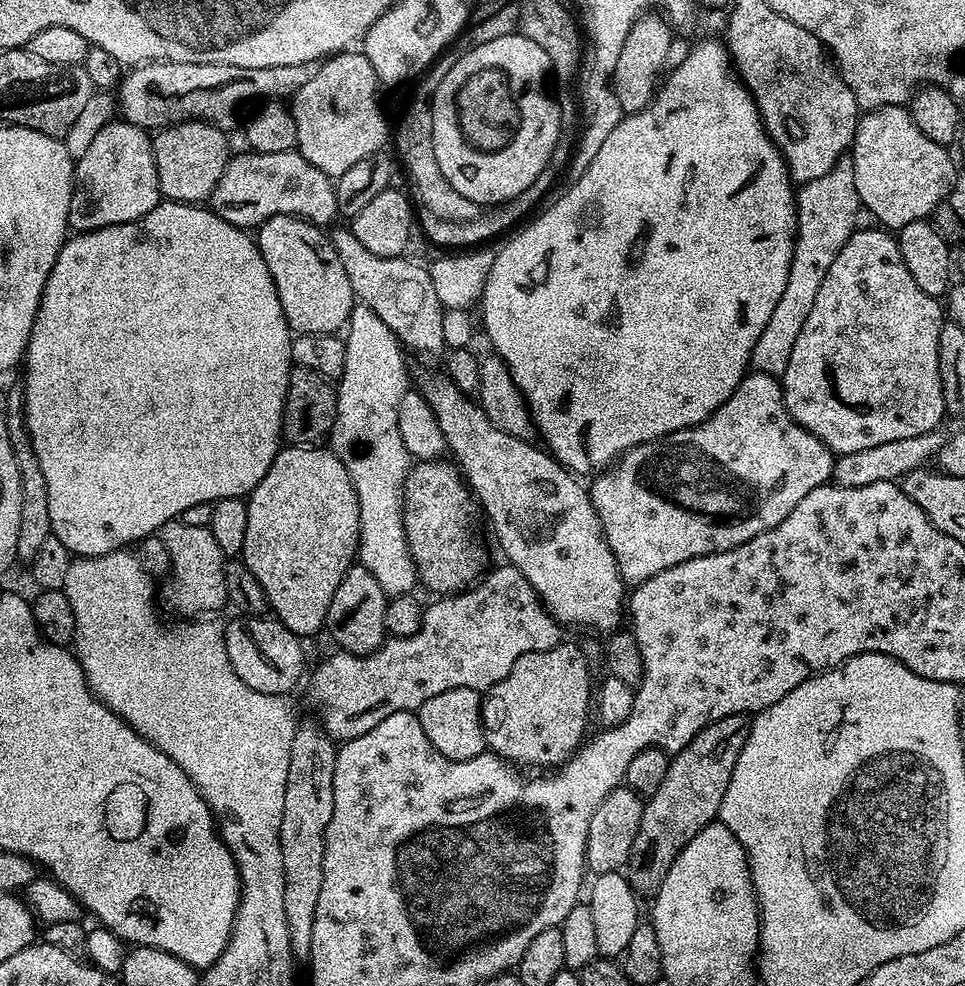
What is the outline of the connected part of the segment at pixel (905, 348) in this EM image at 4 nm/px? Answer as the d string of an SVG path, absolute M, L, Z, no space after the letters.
M861 227L853 232L846 246L838 250L838 258L834 258L826 279L823 280L822 286L818 286L814 306L810 309L810 314L806 314L806 322L798 333L798 342L794 342L794 350L790 350L790 362L786 362L786 370L782 377L784 405L790 418L794 418L798 426L810 430L810 434L819 438L831 452L841 456L854 454L854 450L867 450L869 446L882 446L882 442L895 442L897 438L914 438L918 434L937 431L941 427L940 419L945 419L946 416L938 354L938 334L946 323L945 309L937 297L926 294L926 290L918 290L918 282L910 278L906 262L902 262L899 239L883 227L871 227Z

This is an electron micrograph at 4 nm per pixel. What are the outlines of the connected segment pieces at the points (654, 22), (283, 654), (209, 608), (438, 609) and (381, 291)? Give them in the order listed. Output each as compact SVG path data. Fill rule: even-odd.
M640 15L630 26L630 34L626 34L626 42L622 42L622 54L618 54L618 62L612 71L612 93L618 98L620 111L624 114L640 112L652 102L658 91L658 81L665 71L664 63L672 52L673 27L663 15L648 15Z
M240 614L235 618L237 620L224 624L226 654L230 658L230 666L234 666L234 674L238 674L238 678L242 678L242 682L246 682L250 690L258 690L271 696L288 694L304 672L304 648L300 645L303 644L301 637L294 635L282 621L264 614Z
M177 518L163 524L158 535L172 563L167 583L168 600L173 610L185 612L188 618L200 618L205 614L216 614L220 607L225 607L228 604L224 577L226 557L211 530L202 526L186 526L183 518Z
M501 563L501 568L496 568L492 573L489 571L479 582L467 587L463 592L454 592L451 594L441 595L431 605L430 603L424 609L424 617L422 618L422 626L414 634L409 636L394 636L385 639L379 648L375 648L370 654L365 656L355 656L353 652L345 652L343 650L333 651L333 656L328 656L316 668L316 673L312 676L312 700L320 707L319 723L325 732L332 737L333 741L343 742L353 740L362 734L366 734L366 730L374 730L374 726L378 726L378 722L382 722L382 718L390 718L390 714L398 714L399 712L416 712L430 698L434 698L434 694L442 694L446 690L454 690L455 688L469 688L475 692L484 694L488 689L494 687L498 682L502 682L502 678L506 678L506 674L510 674L510 670L514 666L514 662L518 662L518 658L522 658L531 652L541 652L542 650L550 650L556 644L561 643L562 632L561 625L557 624L550 613L544 608L544 603L540 600L540 595L533 590L530 582L526 582L526 578L520 571L513 568L511 564Z
M351 227L335 228L331 229L330 239L338 254L338 262L342 262L346 269L346 278L350 278L353 297L374 310L403 347L426 356L439 357L446 348L442 338L445 309L435 291L429 269L406 256L370 254L370 250L354 238Z

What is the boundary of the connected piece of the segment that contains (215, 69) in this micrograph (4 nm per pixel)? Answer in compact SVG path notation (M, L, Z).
M149 60L147 64L138 64L129 67L127 71L121 75L118 83L118 112L128 123L143 128L145 130L159 130L168 128L172 124L180 124L183 120L204 120L208 124L214 124L218 128L225 130L231 129L231 124L236 120L236 111L239 110L240 104L248 104L251 100L255 102L263 101L267 98L272 102L280 102L285 98L295 96L298 90L302 90L302 86L306 86L306 82L310 82L310 78L314 78L317 65L315 63L303 64L302 62L294 62L294 66L270 66L269 68L247 68L246 66L234 66L233 64L199 64L198 62L174 62L173 60Z

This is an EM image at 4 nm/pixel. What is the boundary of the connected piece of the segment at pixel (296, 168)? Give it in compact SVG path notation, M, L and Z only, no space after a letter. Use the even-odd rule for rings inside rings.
M244 150L241 156L233 155L212 187L210 207L226 222L245 230L255 229L275 216L299 216L317 226L331 225L338 216L333 177L322 174L296 150L282 154Z

